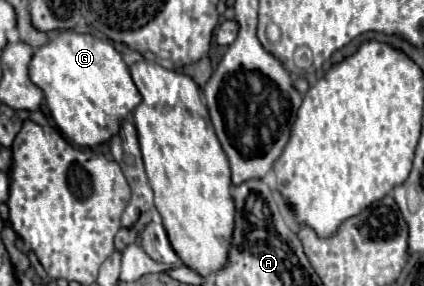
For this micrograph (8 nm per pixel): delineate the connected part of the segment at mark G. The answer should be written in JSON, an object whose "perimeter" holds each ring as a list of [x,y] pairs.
{"perimeter":[[[61,31],[55,39],[37,47],[29,63],[29,77],[45,93],[45,103],[59,131],[79,147],[107,143],[119,131],[119,123],[141,103],[139,91],[135,91],[135,83],[121,55],[113,49],[111,43],[101,41],[99,37],[93,37],[89,33]]]}

